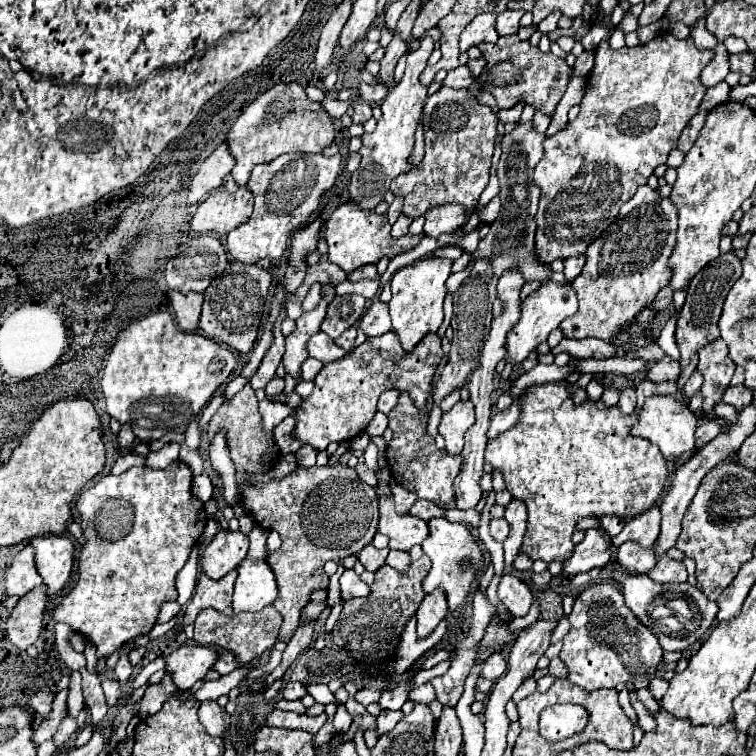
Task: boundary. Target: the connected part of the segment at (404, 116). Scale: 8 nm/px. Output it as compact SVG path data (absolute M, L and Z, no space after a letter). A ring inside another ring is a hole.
M425 36L415 52L407 52L405 74L399 80L399 84L393 86L389 94L385 96L381 104L383 116L381 120L377 120L377 128L371 134L365 132L361 136L363 138L363 146L359 150L361 166L351 176L349 198L355 204L359 204L359 208L365 212L371 212L379 202L383 202L383 196L389 190L389 184L397 174L405 174L413 168L409 164L409 158L411 158L413 144L415 144L415 128L421 120L421 110L427 100L427 86L419 84L419 74L427 66L427 58L431 56L431 52L433 52L431 36Z

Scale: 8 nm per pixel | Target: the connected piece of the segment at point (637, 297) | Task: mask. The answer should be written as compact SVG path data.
M641 186L635 196L621 206L619 216L613 220L613 224L591 242L585 256L587 262L583 266L583 272L571 282L571 288L577 292L579 298L579 310L577 314L569 316L561 322L561 330L567 338L601 338L611 340L615 332L619 332L621 324L635 318L641 310L645 310L655 294L669 284L671 272L667 268L667 256L671 254L671 248L675 244L675 228L677 228L677 212L669 198L661 198L657 190L649 186Z

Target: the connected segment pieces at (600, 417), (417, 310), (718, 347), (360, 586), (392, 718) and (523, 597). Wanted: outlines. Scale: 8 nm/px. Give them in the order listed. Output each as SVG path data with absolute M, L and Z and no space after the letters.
M535 384L523 394L521 416L517 424L497 438L489 440L485 448L485 462L491 464L493 470L499 470L503 474L505 486L511 496L521 498L527 504L527 532L523 536L521 552L525 552L533 560L541 558L547 564L551 564L553 560L565 562L575 548L571 534L575 532L575 524L583 516L609 514L631 520L639 516L639 512L655 506L659 496L665 492L669 470L655 444L645 438L631 436L635 422L635 412L623 416L617 406L605 408L603 402L595 404L591 400L585 400L581 406L573 406L573 400L563 384Z
M423 258L413 266L405 266L393 274L393 298L389 300L389 312L393 320L393 332L399 336L403 350L411 352L427 332L437 332L443 324L443 298L447 294L445 282L451 276L451 266L453 260L449 258Z
M717 340L715 344L707 344L707 348L701 348L697 370L703 374L703 412L705 416L713 418L713 406L721 402L721 396L729 386L735 370L735 362L727 356L727 344L723 344L723 340Z
M349 568L341 574L341 598L343 600L355 598L355 596L367 596L369 592L371 592L369 586L355 574L353 568Z
M381 710L381 714L377 716L377 732L389 732L405 714L401 710Z
M503 574L497 594L499 594L499 600L509 608L513 616L525 616L529 612L533 596L531 596L529 584L525 584L523 580L511 574Z

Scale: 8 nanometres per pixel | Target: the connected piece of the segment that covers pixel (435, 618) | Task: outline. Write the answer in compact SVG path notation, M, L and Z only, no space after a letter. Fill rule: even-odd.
M431 592L417 608L417 636L427 638L447 616L447 602L443 592Z

